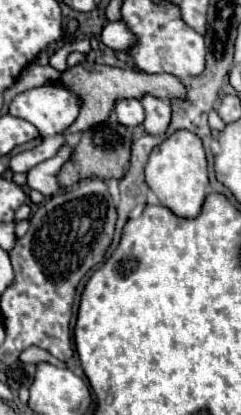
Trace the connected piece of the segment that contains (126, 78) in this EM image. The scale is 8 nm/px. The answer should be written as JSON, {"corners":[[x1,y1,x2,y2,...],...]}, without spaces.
{"corners":[[81,62,81,64,61,72,59,84,83,98,81,112,79,112,77,120,73,122,73,126,69,126,67,134,83,132,95,124,105,122,113,112,113,102,117,102,121,98,141,98,143,94,151,94,157,98,169,98,169,100,175,100,175,98,185,100,187,98,185,84,173,74,147,74,147,72,121,70,121,68,103,66,103,64,89,64,89,62]]}

